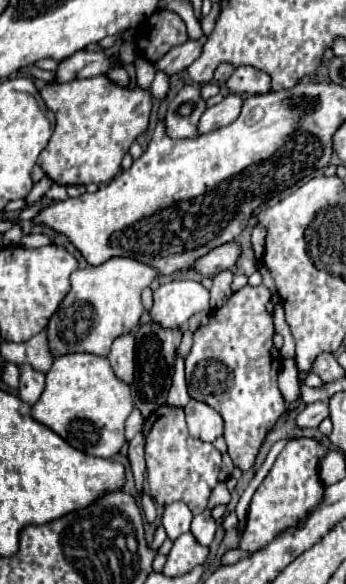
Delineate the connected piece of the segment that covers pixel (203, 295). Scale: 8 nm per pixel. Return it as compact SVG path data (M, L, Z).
M169 281L163 283L159 289L153 291L153 309L149 311L151 319L163 327L181 327L185 321L189 321L195 313L209 309L209 291L199 281Z

